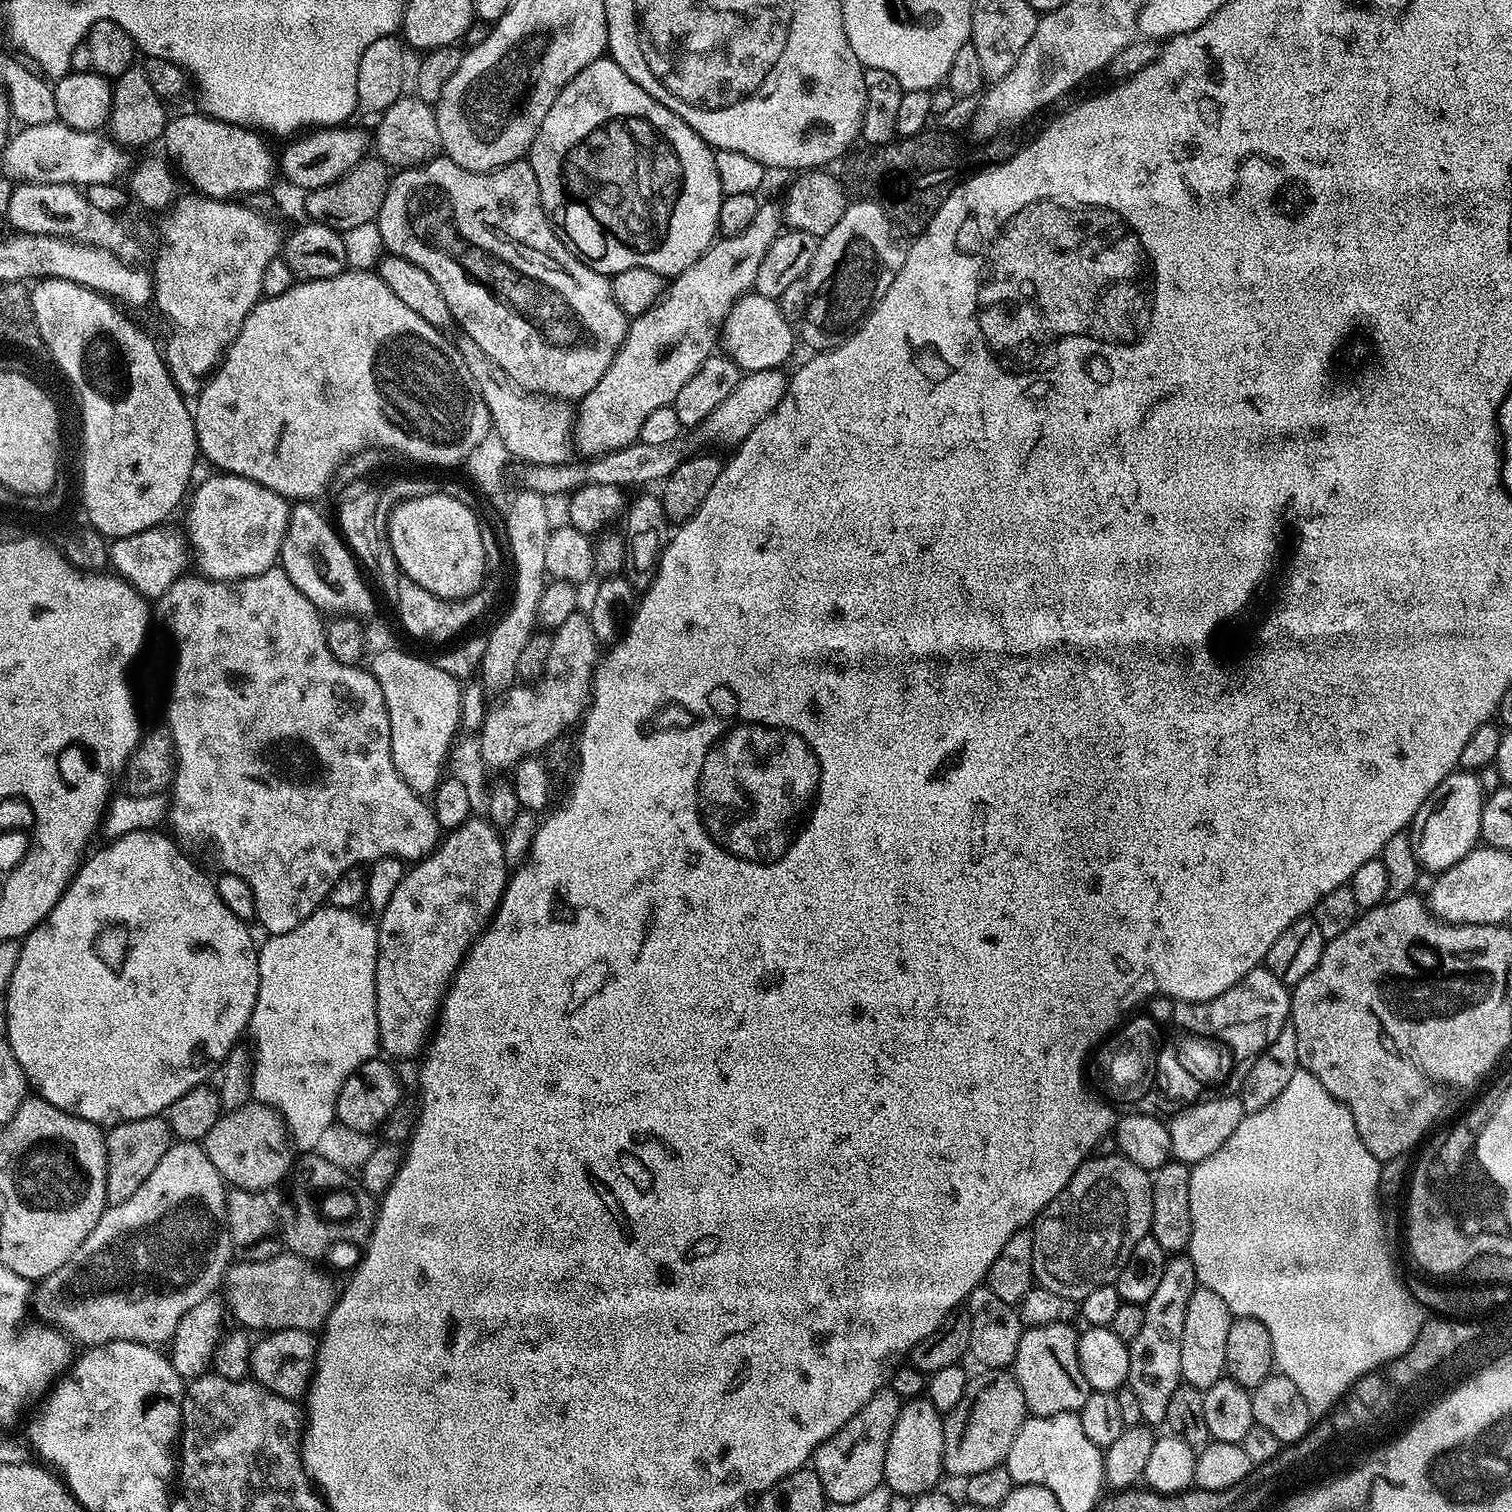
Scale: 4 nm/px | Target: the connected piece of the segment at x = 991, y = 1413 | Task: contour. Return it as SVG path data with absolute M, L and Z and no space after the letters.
M984 1368L973 1375L966 1394L954 1410L944 1416L944 1471L950 1477L967 1478L982 1470L999 1468L1007 1461L1010 1446L1018 1438L1018 1430L1029 1419L1026 1398L1015 1375L1002 1368Z

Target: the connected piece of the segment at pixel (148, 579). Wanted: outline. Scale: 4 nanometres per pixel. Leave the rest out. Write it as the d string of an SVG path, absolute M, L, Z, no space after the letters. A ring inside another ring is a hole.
M157 526L136 535L115 537L109 545L111 569L148 600L158 600L164 596L165 590L183 575L186 560L188 564L185 541L166 529L167 527Z

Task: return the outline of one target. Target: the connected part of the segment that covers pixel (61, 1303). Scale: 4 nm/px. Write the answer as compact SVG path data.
M181 1140L173 1142L170 1150L166 1150L166 1154L162 1154L162 1162L158 1162L158 1166L154 1166L150 1178L146 1178L146 1182L142 1182L142 1186L138 1186L138 1190L134 1190L134 1194L130 1194L130 1198L126 1198L126 1202L105 1207L98 1226L94 1226L94 1230L86 1238L86 1242L82 1242L82 1246L78 1246L78 1250L74 1250L72 1257L61 1268L54 1270L54 1274L50 1274L35 1285L30 1296L30 1308L31 1311L36 1311L36 1316L40 1319L37 1321L43 1322L47 1327L53 1328L57 1332L63 1332L69 1341L75 1342L77 1345L79 1345L78 1343L84 1344L80 1346L109 1344L111 1340L164 1346L171 1341L172 1335L178 1330L178 1322L186 1314L186 1310L198 1306L198 1302L202 1302L202 1298L213 1295L219 1284L221 1287L233 1260L234 1249L226 1222L226 1185L224 1180L218 1174L218 1170L214 1170L214 1162L210 1162L203 1143Z

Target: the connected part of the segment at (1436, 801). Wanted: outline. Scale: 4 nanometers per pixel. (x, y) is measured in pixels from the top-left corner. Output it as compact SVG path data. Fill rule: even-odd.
M1457 770L1442 781L1422 802L1422 806L1416 811L1416 816L1410 825L1410 837L1413 852L1421 869L1433 874L1445 872L1450 866L1462 862L1466 854L1470 854L1472 849L1477 847L1480 840L1480 827L1482 826L1482 806L1486 799L1484 787L1480 785L1479 775L1472 770Z

